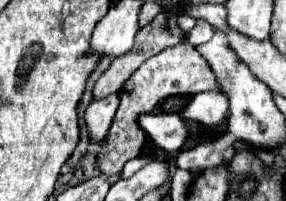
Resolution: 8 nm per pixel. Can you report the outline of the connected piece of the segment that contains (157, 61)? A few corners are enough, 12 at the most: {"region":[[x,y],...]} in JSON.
{"region":[[189,41],[147,59],[123,85],[99,153],[119,177],[141,153],[139,115],[171,95],[217,87]]}

